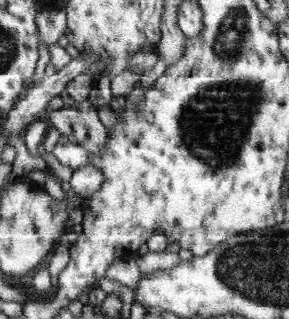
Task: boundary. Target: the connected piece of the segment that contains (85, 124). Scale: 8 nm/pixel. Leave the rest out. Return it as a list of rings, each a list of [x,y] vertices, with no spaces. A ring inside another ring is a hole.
[[[72,107],[63,110],[47,109],[43,120],[55,126],[62,135],[67,136],[74,144],[83,145],[91,153],[103,153],[109,132],[99,120],[94,107]]]

